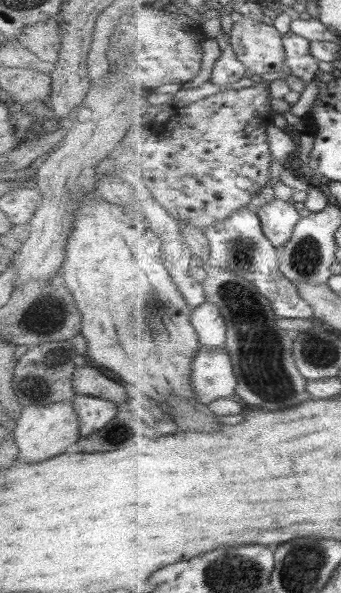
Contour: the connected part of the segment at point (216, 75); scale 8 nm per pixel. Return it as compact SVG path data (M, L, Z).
M222 31L217 35L216 40L221 55L214 63L209 81L223 89L227 84L233 84L233 82L239 82L241 78L245 78L246 66L238 59L230 38L226 39Z

